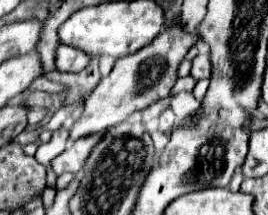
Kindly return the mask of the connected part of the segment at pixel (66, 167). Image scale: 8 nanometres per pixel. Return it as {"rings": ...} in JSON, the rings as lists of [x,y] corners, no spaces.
{"rings":[[[104,133],[92,135],[92,137],[84,137],[82,141],[72,143],[62,155],[58,155],[54,161],[51,162],[50,167],[57,174],[62,173],[78,173],[82,169],[82,163],[86,161],[86,157],[90,155],[92,147],[102,139]]]}

